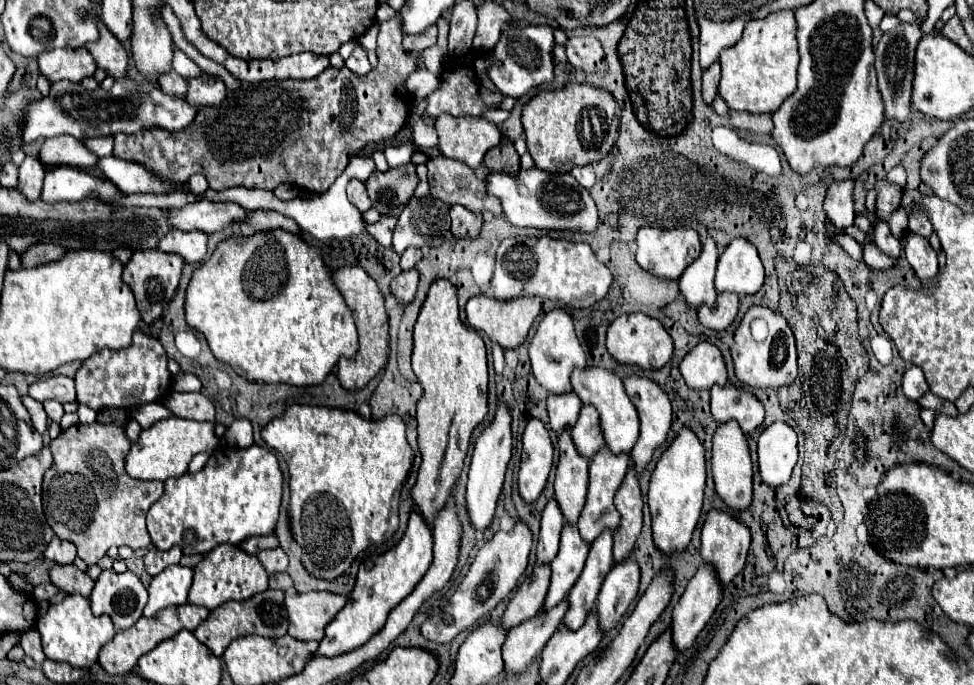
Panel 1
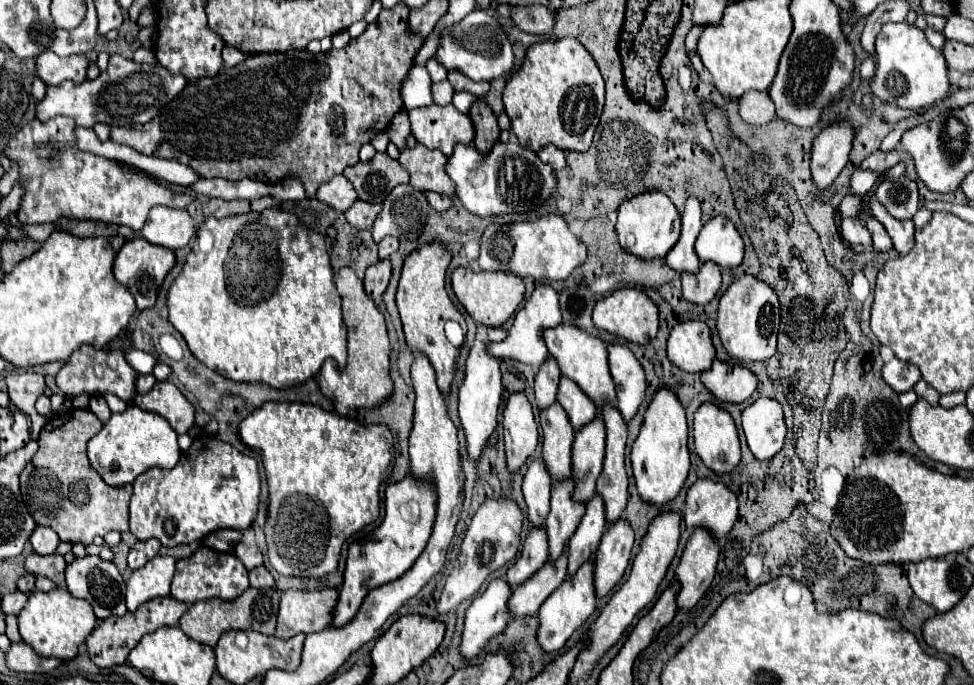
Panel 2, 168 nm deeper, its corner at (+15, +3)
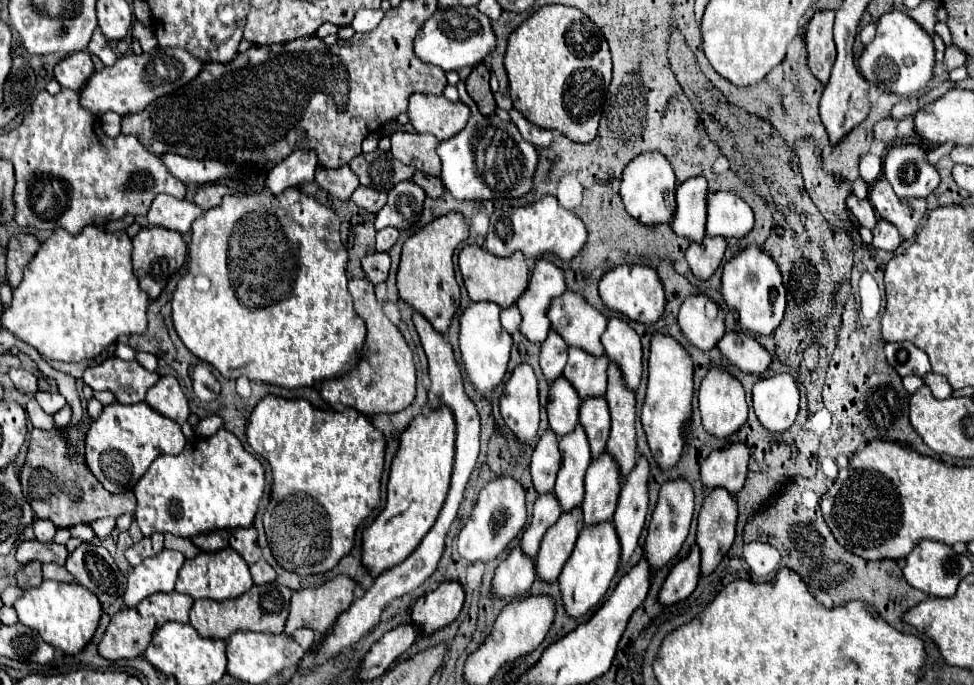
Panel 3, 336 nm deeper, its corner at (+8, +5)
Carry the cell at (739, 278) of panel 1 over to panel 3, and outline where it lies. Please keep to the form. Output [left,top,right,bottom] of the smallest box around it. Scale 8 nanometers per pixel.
[707,190,753,238]

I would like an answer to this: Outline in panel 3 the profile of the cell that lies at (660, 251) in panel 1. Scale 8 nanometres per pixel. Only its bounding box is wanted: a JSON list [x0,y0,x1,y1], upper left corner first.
[621,152,675,226]

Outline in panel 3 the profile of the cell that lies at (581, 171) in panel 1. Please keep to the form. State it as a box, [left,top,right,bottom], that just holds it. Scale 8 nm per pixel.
[509,108,553,148]

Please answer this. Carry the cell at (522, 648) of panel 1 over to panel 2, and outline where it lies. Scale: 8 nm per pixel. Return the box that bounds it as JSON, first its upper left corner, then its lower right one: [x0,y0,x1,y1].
[508,554,566,618]

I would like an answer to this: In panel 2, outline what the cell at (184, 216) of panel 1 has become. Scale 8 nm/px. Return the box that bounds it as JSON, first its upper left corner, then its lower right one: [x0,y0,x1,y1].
[2,118,194,232]

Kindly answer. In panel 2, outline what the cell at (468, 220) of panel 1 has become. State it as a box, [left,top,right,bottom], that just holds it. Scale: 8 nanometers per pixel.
[426,192,454,212]

